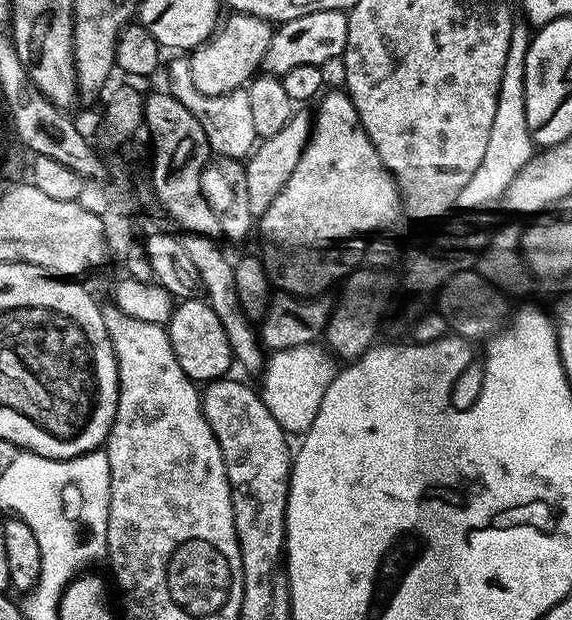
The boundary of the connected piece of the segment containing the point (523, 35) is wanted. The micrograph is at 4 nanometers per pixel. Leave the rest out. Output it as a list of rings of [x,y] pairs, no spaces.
[[[513,24],[512,38],[510,39],[510,55],[507,56],[508,66],[503,75],[503,83],[500,88],[500,103],[494,117],[494,127],[490,135],[490,144],[486,149],[486,156],[482,159],[478,171],[474,171],[470,183],[458,195],[457,206],[464,209],[484,209],[503,198],[504,193],[514,183],[514,177],[522,167],[534,155],[534,142],[532,132],[528,129],[527,107],[524,98],[524,68],[526,67],[526,55],[530,40],[530,29],[527,24]]]

